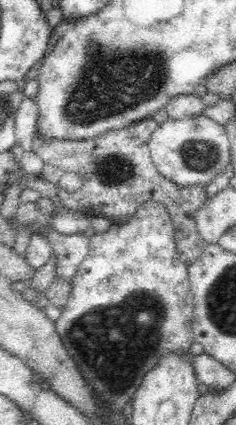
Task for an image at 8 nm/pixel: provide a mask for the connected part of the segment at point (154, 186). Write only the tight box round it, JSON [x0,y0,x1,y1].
[31,117,208,266]

